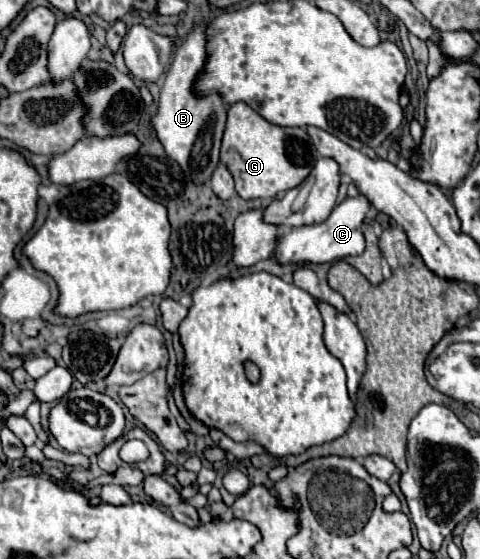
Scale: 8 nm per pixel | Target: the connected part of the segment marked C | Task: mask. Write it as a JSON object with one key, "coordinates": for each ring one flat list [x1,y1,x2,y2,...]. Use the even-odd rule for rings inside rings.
{"coordinates":[[365,195,357,197,347,197,343,203,339,203,331,215,323,223,315,223,309,227,289,227,281,229,277,237,277,249,275,249,275,259,279,263,333,263,337,259,349,257,349,255,361,255,365,251,365,215,373,205]]}

